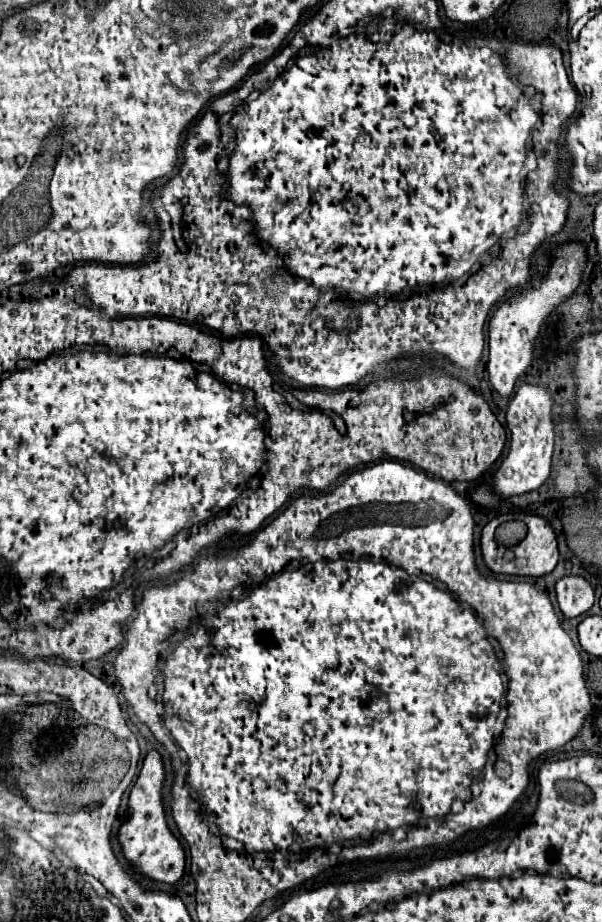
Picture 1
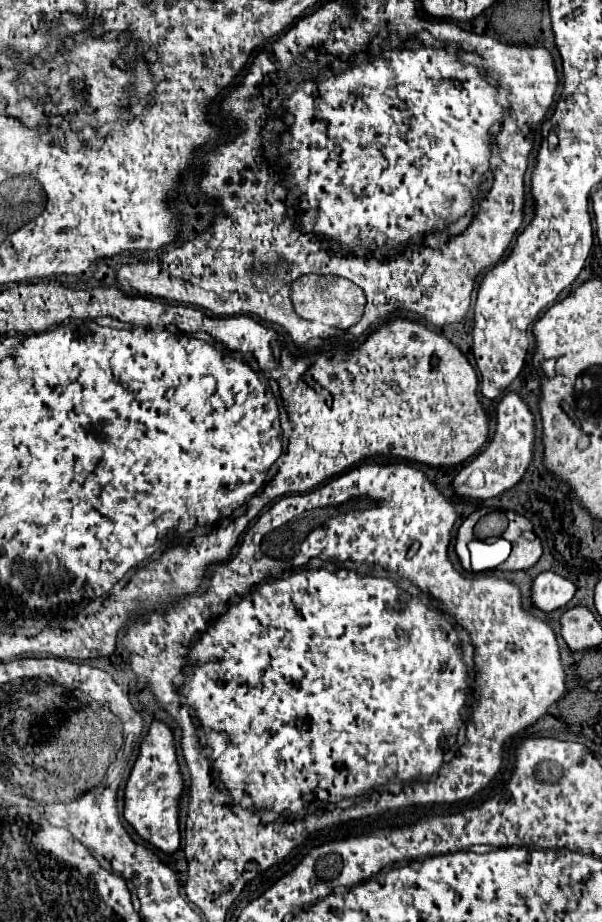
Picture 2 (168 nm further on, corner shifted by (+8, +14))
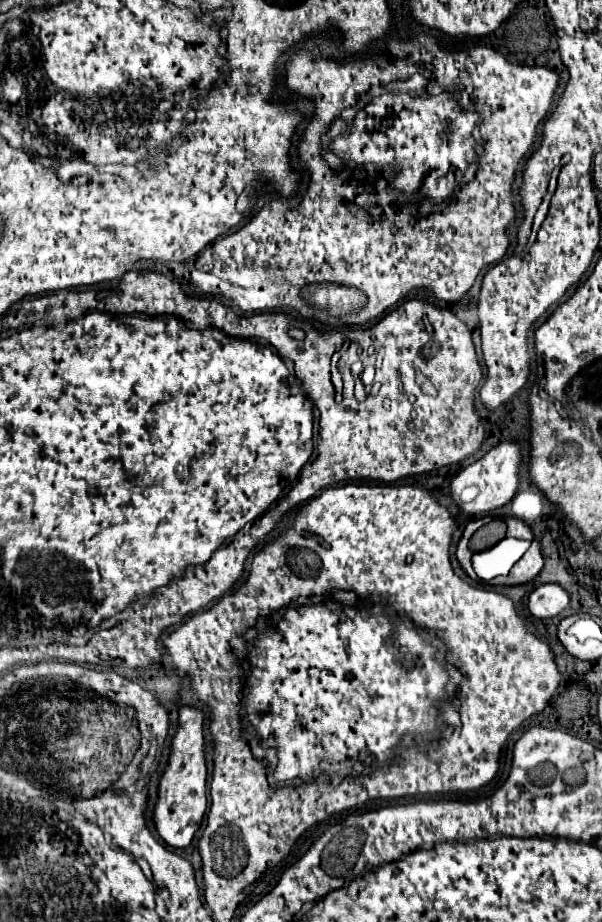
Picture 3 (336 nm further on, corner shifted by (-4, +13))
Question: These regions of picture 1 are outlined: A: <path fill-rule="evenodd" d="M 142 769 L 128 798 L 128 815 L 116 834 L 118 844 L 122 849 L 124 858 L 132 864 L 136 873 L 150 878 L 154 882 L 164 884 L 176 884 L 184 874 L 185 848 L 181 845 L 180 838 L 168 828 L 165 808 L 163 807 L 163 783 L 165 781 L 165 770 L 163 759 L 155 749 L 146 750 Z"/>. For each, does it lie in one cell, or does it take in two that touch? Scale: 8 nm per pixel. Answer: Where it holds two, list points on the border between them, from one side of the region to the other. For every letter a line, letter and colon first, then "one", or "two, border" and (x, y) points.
A: one

